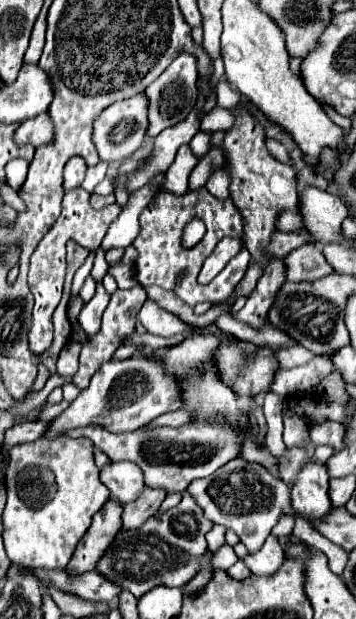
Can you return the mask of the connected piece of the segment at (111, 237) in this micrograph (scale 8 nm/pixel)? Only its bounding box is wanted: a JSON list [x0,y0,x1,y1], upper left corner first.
[102,186,154,252]

